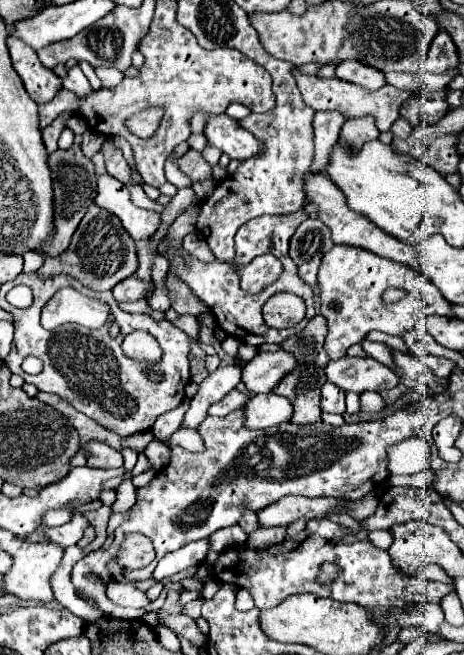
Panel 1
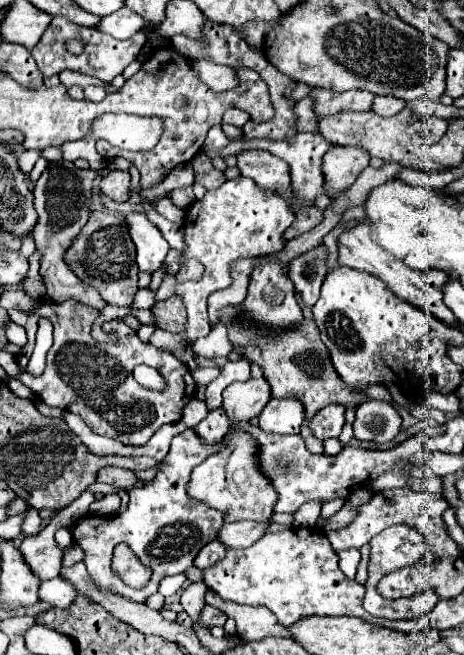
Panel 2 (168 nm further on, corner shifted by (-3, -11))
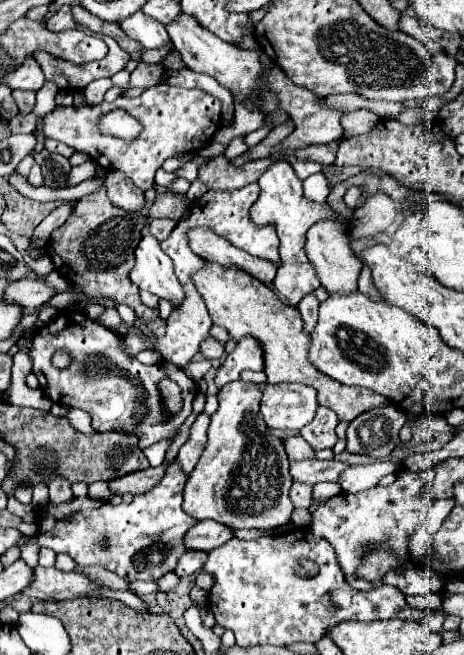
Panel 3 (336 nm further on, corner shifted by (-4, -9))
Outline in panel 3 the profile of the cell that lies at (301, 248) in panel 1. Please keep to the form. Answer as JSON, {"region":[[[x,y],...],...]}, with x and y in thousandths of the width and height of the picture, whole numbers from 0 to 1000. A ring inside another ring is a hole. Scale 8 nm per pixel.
{"region":[[[670,447],[657,456],[649,456],[640,469],[649,475],[649,484],[653,484],[653,493],[657,493],[657,505],[675,505],[679,493],[683,493],[683,469],[688,469],[688,460],[683,460],[679,447]]]}

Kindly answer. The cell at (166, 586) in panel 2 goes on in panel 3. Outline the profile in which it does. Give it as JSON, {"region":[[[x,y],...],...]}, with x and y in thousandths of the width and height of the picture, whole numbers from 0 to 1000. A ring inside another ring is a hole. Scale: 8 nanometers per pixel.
{"region":[[[291,887],[282,890],[282,899],[291,899],[304,908],[317,908],[317,905],[338,905],[343,893],[334,887]]]}

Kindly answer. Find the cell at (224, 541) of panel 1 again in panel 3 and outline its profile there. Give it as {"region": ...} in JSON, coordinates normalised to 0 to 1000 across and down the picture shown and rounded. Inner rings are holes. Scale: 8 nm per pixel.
{"region":[[[416,838],[416,841],[403,841],[403,844],[386,853],[377,875],[390,878],[390,881],[429,875],[429,869],[442,863],[442,850],[446,850],[446,847],[450,847],[446,841],[420,841],[420,838]]]}

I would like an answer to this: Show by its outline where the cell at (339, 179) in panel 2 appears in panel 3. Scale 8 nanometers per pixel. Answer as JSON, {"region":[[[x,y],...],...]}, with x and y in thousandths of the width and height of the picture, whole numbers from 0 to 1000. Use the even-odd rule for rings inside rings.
{"region":[[[709,334],[709,337],[683,337],[662,353],[662,392],[679,405],[679,414],[692,426],[692,435],[705,438],[709,447],[756,447],[769,441],[769,423],[782,411],[778,398],[761,386],[761,377],[752,374],[756,362],[748,356],[748,337],[744,334]]]}

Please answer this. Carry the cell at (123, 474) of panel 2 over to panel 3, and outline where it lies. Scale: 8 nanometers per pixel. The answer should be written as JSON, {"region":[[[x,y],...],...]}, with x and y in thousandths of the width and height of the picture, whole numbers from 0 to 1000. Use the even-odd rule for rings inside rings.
{"region":[[[356,710],[321,713],[321,716],[308,716],[308,719],[295,719],[295,722],[278,722],[269,728],[235,734],[235,747],[248,756],[261,756],[261,753],[287,753],[287,756],[291,753],[313,753],[351,728],[351,722],[356,722]]]}

